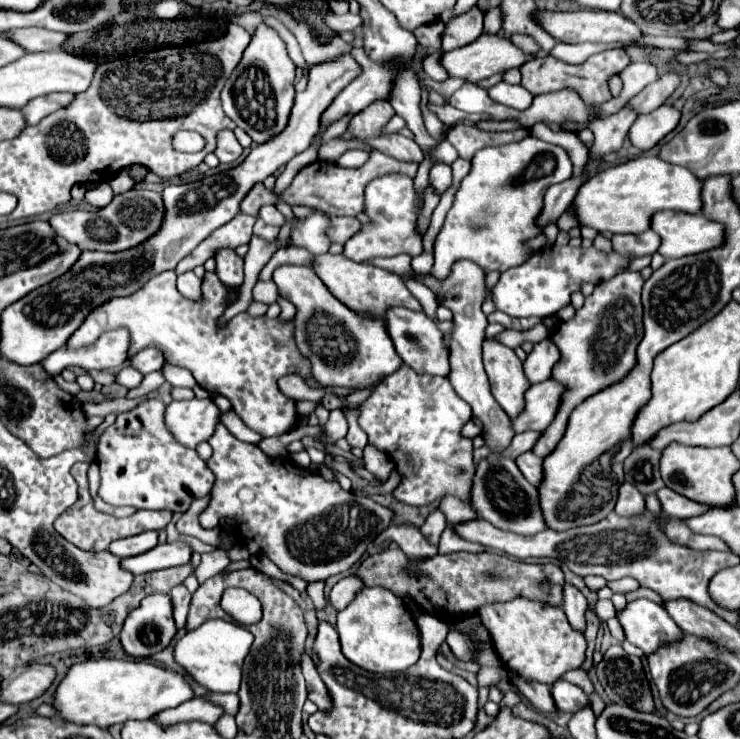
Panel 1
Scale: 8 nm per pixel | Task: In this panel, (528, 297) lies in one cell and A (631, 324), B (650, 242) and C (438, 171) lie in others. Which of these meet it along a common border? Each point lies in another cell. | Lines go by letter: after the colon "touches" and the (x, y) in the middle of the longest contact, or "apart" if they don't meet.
A: touches (610, 277)
B: touches (621, 254)
C: apart

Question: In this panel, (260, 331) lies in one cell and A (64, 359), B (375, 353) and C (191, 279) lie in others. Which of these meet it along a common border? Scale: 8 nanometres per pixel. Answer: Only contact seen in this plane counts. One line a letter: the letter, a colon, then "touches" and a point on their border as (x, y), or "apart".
A: touches (102, 335)
B: touches (299, 350)
C: touches (188, 297)

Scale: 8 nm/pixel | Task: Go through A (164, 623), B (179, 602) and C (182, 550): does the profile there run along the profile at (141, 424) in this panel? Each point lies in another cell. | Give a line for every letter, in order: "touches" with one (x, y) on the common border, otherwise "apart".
A: apart
B: apart
C: apart

